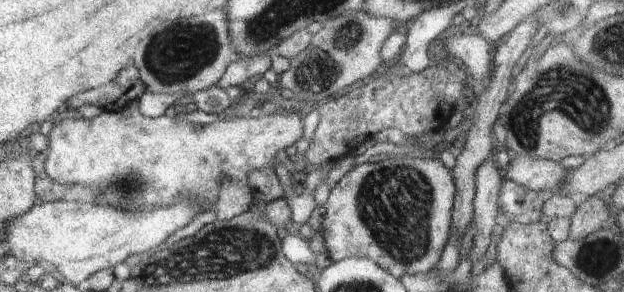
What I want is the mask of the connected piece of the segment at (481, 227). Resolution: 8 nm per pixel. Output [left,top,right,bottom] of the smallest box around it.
[471,152,504,260]

